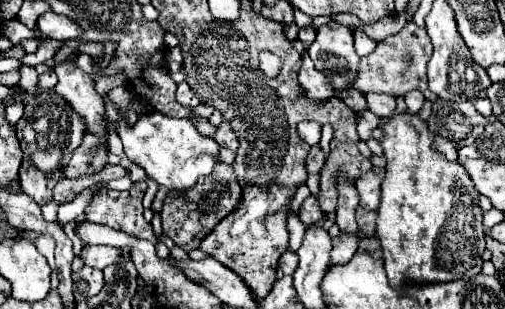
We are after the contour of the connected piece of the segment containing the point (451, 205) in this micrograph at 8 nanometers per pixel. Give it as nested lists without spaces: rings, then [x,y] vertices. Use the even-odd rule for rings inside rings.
[[[407,111],[403,115],[393,115],[381,123],[381,129],[385,133],[381,145],[387,167],[381,185],[381,205],[377,209],[377,237],[381,241],[389,283],[395,289],[403,289],[407,283],[447,283],[479,275],[483,263],[481,253],[485,251],[485,227],[477,191],[467,171],[459,163],[451,163],[431,149],[433,133],[427,129],[427,123],[417,117],[417,113]]]

